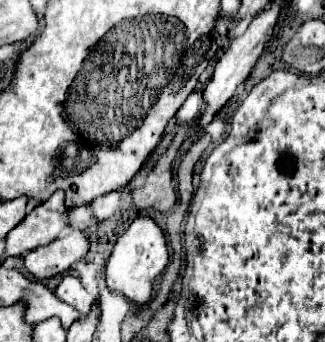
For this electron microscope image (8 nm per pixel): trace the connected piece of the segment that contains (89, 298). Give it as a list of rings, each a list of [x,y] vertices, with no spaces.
[[[64,274],[62,282],[56,288],[56,296],[64,302],[68,302],[70,306],[74,306],[80,314],[88,314],[96,302],[96,298],[82,286],[80,278],[72,276],[72,274]]]

